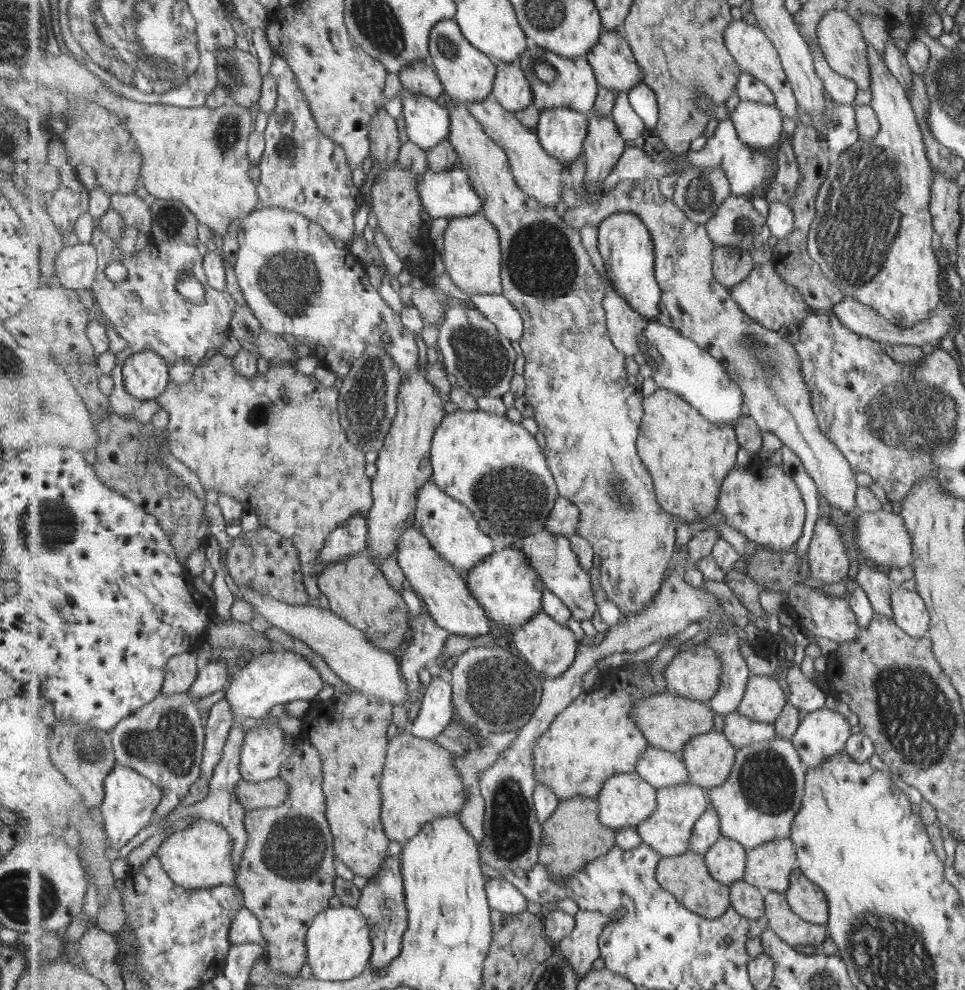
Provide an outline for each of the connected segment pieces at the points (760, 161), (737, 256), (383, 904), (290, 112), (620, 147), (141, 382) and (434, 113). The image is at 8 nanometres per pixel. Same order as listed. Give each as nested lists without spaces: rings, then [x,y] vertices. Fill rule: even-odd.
[[[731,119],[718,123],[716,130],[712,136],[708,138],[703,149],[699,151],[689,150],[687,152],[686,159],[683,160],[683,170],[681,174],[687,169],[689,164],[691,164],[691,166],[699,166],[699,168],[719,168],[719,166],[723,166],[723,170],[727,172],[727,178],[729,182],[731,182],[731,192],[735,195],[748,195],[750,197],[760,196],[764,193],[763,188],[765,188],[765,184],[771,182],[773,176],[775,176],[775,160],[773,160],[773,156],[769,156],[769,153],[765,150],[759,151],[753,149],[749,143],[743,142],[743,140],[739,138],[739,133]]]
[[[731,245],[717,246],[713,260],[716,280],[729,290],[744,282],[757,266],[749,251]]]
[[[389,854],[381,865],[381,871],[371,878],[362,890],[362,898],[358,908],[365,915],[367,923],[371,926],[373,937],[373,956],[371,967],[381,969],[390,965],[403,950],[403,937],[409,929],[409,910],[404,888],[403,872],[401,870],[401,856]]]
[[[274,56],[269,73],[277,78],[278,99],[275,110],[267,118],[266,149],[258,166],[260,202],[262,206],[303,214],[321,224],[333,237],[351,241],[355,234],[355,212],[365,195],[355,187],[345,147],[317,128],[311,105],[287,59]]]
[[[589,115],[589,134],[585,139],[584,156],[587,160],[587,184],[589,191],[597,191],[607,179],[613,167],[625,153],[627,140],[621,136],[612,115]]]
[[[155,351],[132,353],[123,362],[124,385],[141,401],[157,400],[170,383],[170,364]]]
[[[404,91],[402,114],[408,140],[421,148],[432,149],[451,136],[451,114],[443,101]]]

